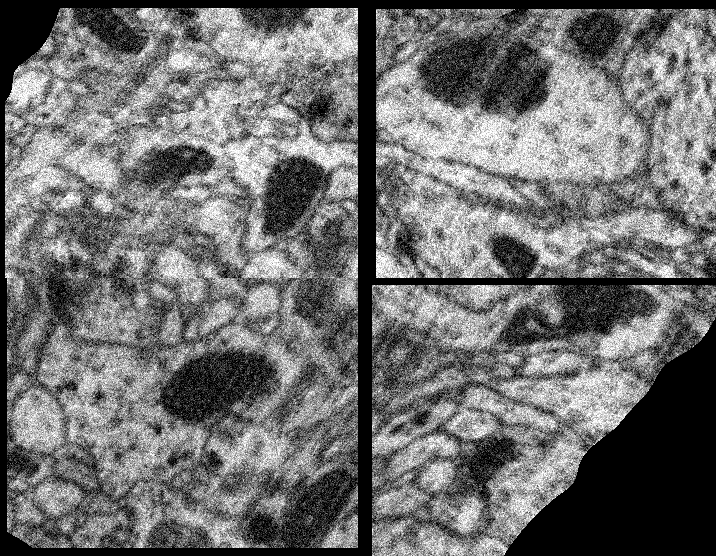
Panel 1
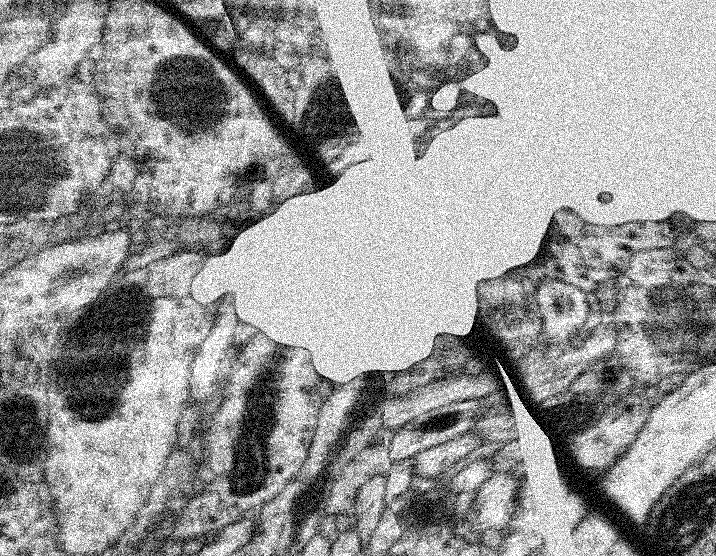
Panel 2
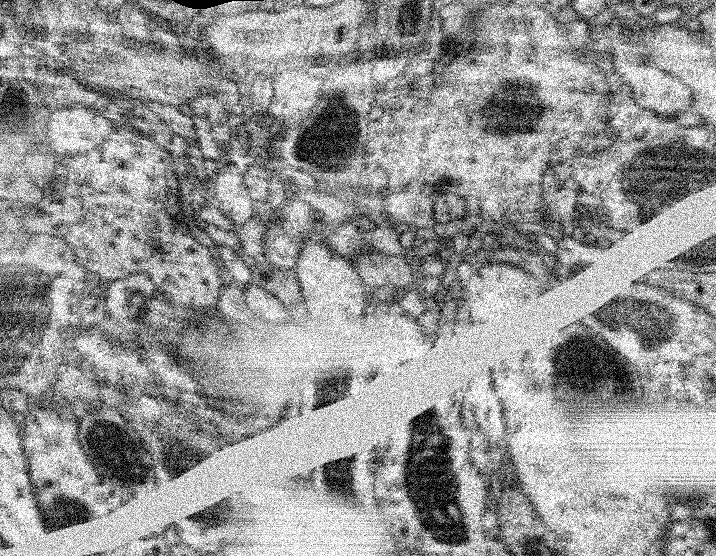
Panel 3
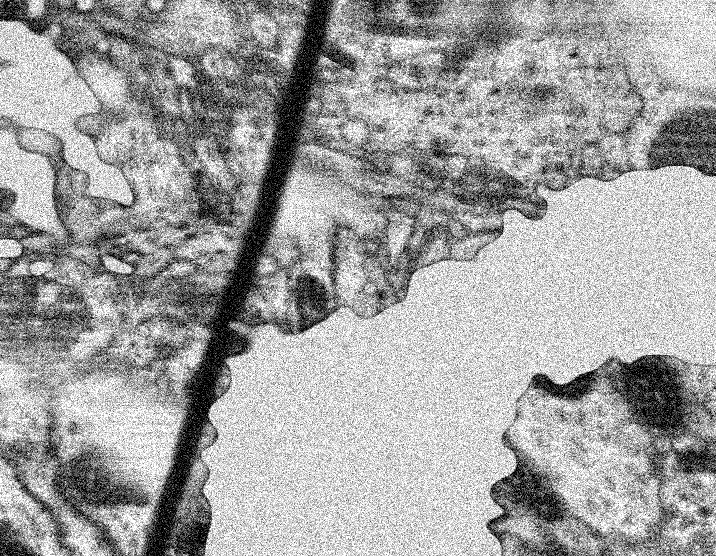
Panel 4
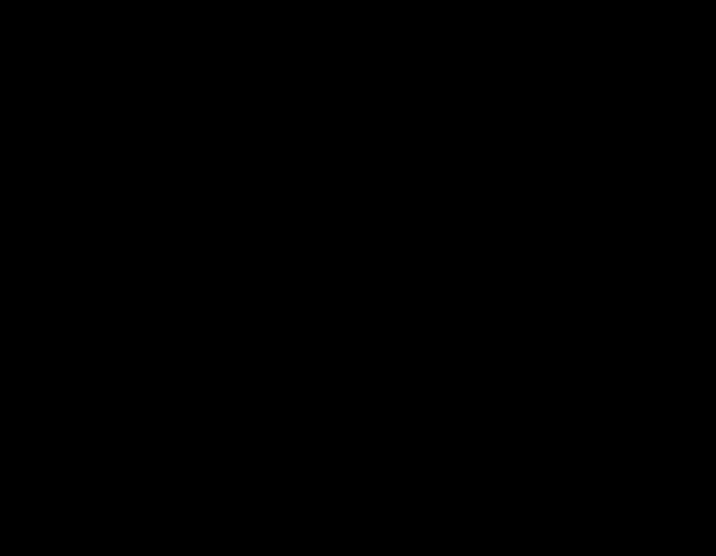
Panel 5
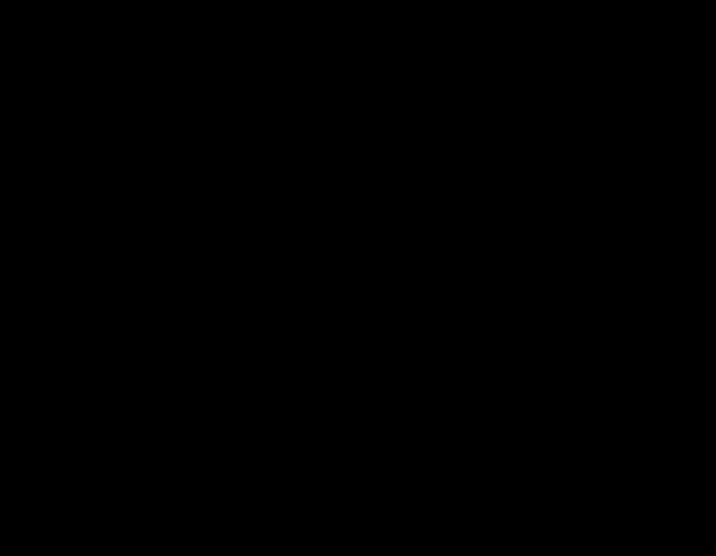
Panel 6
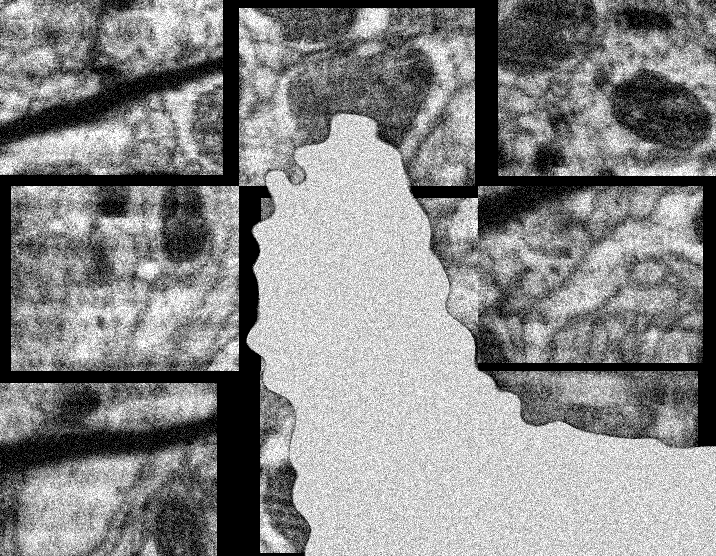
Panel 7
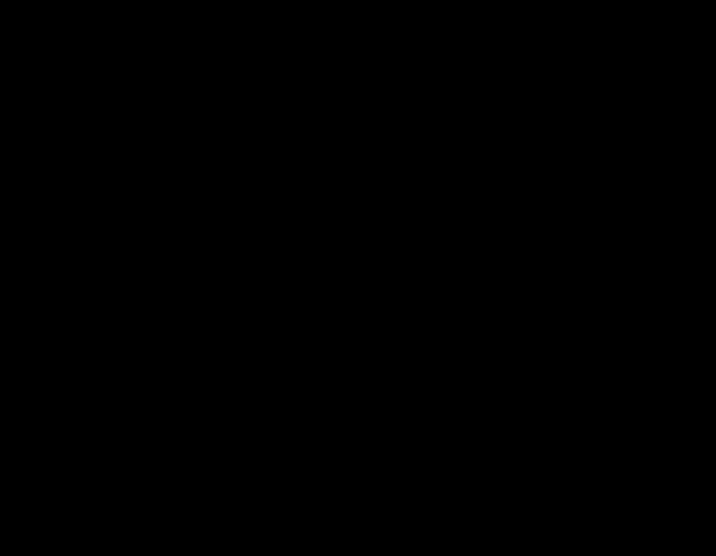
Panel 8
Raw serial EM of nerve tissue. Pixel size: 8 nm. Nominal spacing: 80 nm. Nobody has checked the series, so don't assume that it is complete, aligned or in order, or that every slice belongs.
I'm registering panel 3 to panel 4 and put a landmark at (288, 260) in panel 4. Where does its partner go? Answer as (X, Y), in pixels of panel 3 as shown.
(311, 311)

